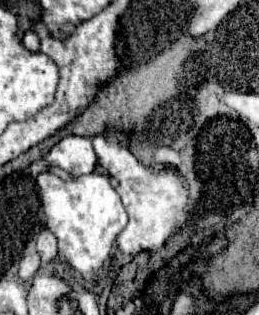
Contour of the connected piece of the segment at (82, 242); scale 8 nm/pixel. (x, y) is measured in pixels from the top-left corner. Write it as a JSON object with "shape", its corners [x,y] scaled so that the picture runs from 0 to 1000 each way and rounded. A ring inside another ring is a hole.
{"shape":[[[158,549],[143,587],[158,600],[181,721],[228,765],[228,810],[251,816],[336,898],[359,898],[436,810],[444,752],[498,702],[467,625],[436,587],[421,587],[421,568],[405,556],[382,556],[375,568],[375,549],[313,556],[274,575],[243,575],[205,549]]]}

